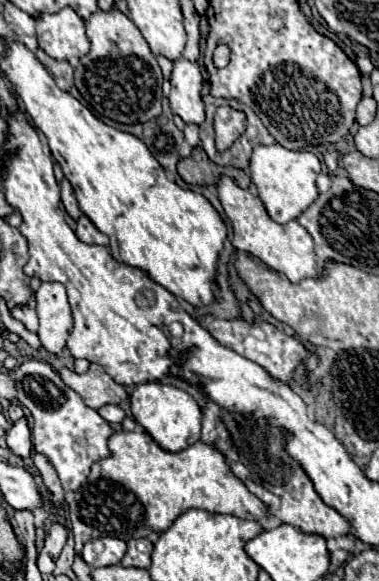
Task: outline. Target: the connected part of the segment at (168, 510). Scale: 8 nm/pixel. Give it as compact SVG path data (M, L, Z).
M137 429L137 431L115 433L109 439L109 449L111 449L111 457L101 459L91 467L91 473L89 473L85 485L81 485L81 489L69 501L69 519L73 525L71 531L73 531L73 539L75 539L75 555L77 557L81 557L83 545L91 539L117 537L117 539L129 541L129 539L147 537L153 531L163 533L167 527L171 527L171 523L181 513L185 513L189 509L205 509L211 513L229 513L229 515L249 519L249 521L261 521L263 517L267 517L267 505L261 503L261 499L257 499L251 491L247 491L245 483L233 475L223 453L211 445L197 441L195 445L191 445L183 451L169 453L169 451L161 449L147 431Z

